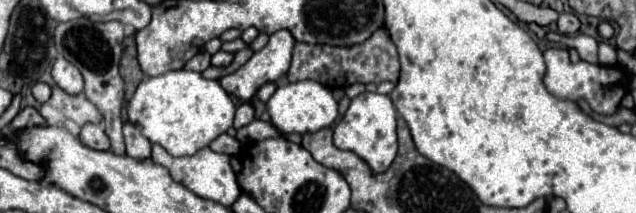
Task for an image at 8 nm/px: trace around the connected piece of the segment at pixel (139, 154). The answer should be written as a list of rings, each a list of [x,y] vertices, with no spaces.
[[[130,122],[124,124],[124,142],[126,142],[126,154],[132,158],[150,158],[150,140],[140,134],[136,126]]]

